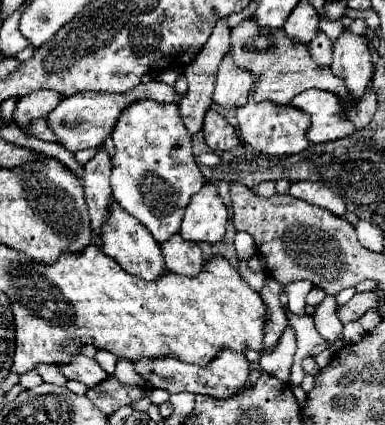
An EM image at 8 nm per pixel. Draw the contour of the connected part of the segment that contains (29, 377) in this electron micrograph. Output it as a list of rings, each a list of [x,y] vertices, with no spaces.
[[[35,370],[21,374],[21,380],[19,380],[19,384],[21,384],[21,388],[23,388],[23,390],[33,388],[33,386],[37,386],[37,384],[41,384],[41,382],[43,382],[43,380],[41,380],[41,376],[39,376]]]

